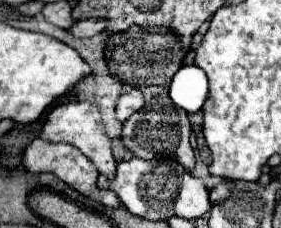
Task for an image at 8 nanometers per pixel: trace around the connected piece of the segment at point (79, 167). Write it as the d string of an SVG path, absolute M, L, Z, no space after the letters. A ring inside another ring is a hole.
M36 137L24 151L24 167L30 171L30 173L54 173L60 181L68 183L72 189L76 189L78 193L102 203L102 205L108 205L108 207L118 207L120 205L120 199L114 191L108 191L108 189L98 189L96 185L96 179L98 179L98 169L96 165L86 157L82 155L74 145L66 145L66 143L52 143L52 141L44 141L40 137Z

